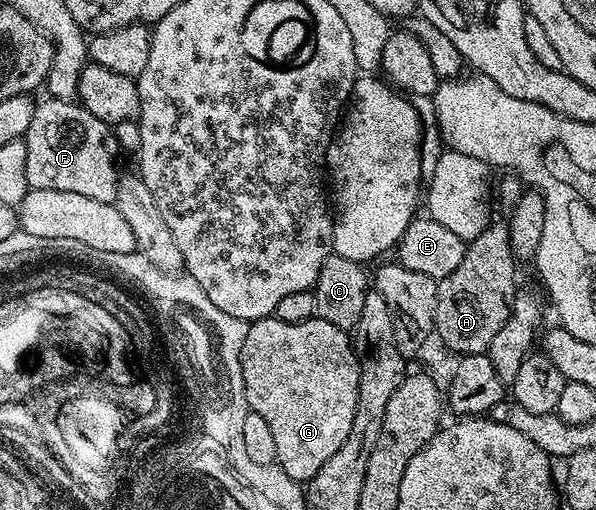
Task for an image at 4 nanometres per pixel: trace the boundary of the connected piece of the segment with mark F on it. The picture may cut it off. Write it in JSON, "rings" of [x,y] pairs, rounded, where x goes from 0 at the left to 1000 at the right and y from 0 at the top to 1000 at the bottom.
{"rings":[[[72,192],[72,198],[67,194],[59,206],[55,239],[49,239],[42,273],[42,341],[47,371],[109,373],[116,380],[143,380],[143,388],[191,400],[203,343],[201,331],[193,331],[193,306],[201,304],[200,280],[193,275],[191,257],[176,239],[169,239],[169,231],[156,231],[149,216],[114,196]]]}

